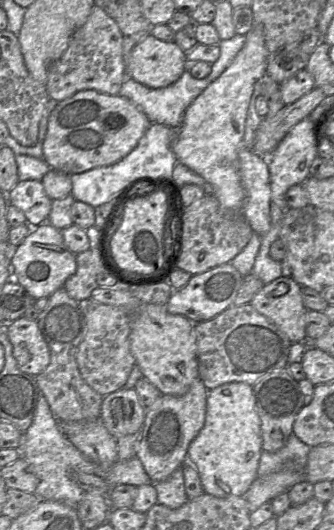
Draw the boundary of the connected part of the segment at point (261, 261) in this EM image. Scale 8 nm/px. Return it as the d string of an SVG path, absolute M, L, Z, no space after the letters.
M270 203L271 224L269 231L261 236L261 245L256 255L252 273L258 277L264 285L282 276L281 262L275 261L270 256L272 243L279 238L283 212L280 208Z

